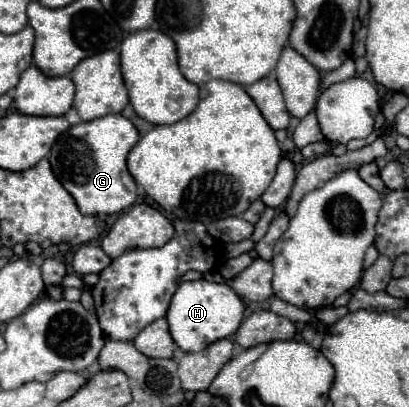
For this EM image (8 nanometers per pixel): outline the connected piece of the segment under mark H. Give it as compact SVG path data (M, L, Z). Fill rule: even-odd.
M197 279L197 281L185 281L177 287L165 317L171 329L171 337L179 349L203 351L213 341L231 337L243 319L243 311L245 311L245 305L241 297L227 283Z

